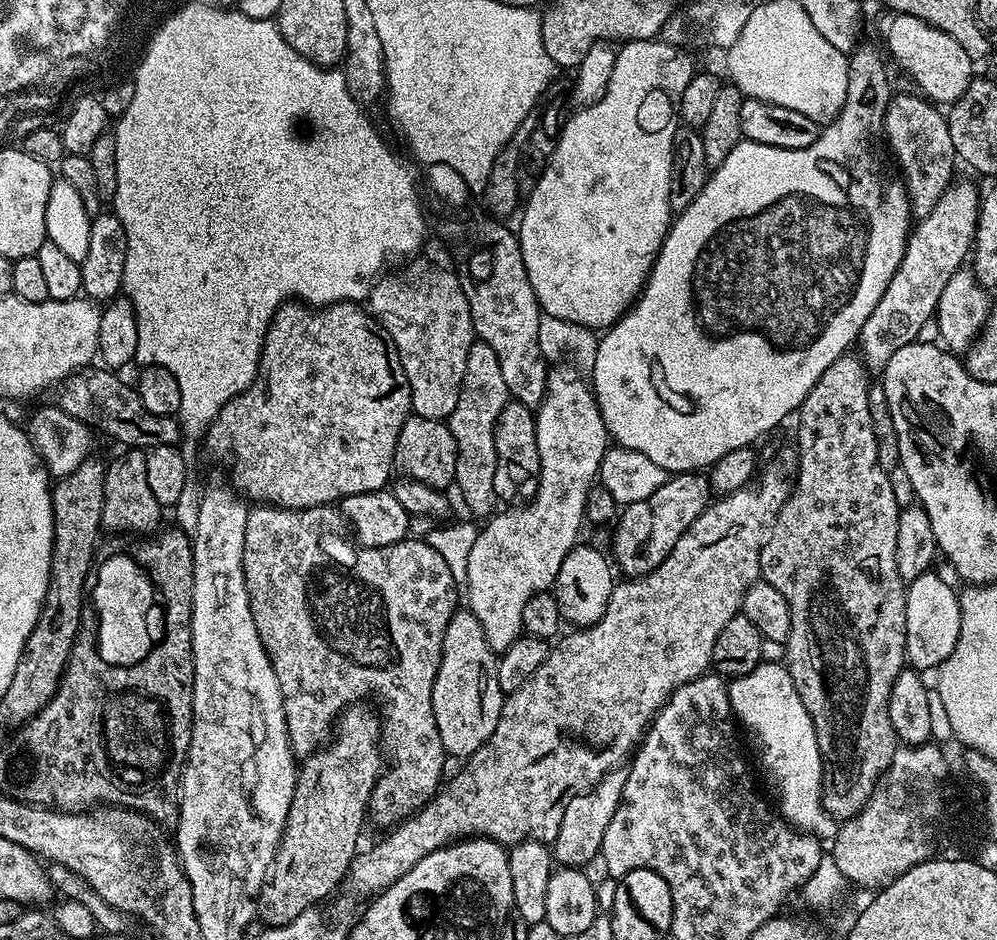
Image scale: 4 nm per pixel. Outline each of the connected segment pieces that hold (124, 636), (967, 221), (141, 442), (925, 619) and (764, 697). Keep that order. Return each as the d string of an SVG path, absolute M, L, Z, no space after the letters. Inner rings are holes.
M112 556L101 564L99 561L90 588L90 608L96 611L98 630L96 648L104 659L101 661L114 668L131 668L145 660L154 647L154 640L144 629L148 624L148 611L152 608L152 596L154 600L154 585L147 571L137 561L136 564L128 556Z
M953 179L942 198L938 198L934 210L913 227L902 262L898 270L894 270L890 286L886 286L882 298L878 298L874 314L866 318L858 337L859 355L869 369L883 370L902 346L917 343L922 326L935 317L938 298L942 298L946 282L965 267L973 251L981 199L981 189L976 189L970 181Z
M89 367L87 370L73 372L65 380L60 380L47 389L46 397L49 405L60 408L74 418L91 422L97 429L101 428L108 436L113 436L125 449L138 448L147 450L154 446L179 445L181 443L180 422L176 416L150 414L146 406L142 406L142 398L138 398L135 387L124 380L119 380L115 371L107 367Z
M929 570L909 581L905 592L906 646L905 661L919 672L939 669L954 650L961 632L961 608L959 593L940 576Z
M759 663L750 674L735 677L727 685L733 717L752 735L760 751L760 764L776 787L780 799L778 811L793 828L828 842L836 835L837 821L820 801L824 763L818 750L818 734L814 722L798 698L798 690L783 663ZM744 723L744 724L743 724Z

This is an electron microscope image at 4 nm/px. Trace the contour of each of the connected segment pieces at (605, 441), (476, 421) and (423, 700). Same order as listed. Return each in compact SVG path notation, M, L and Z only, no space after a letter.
M571 363L568 364L560 364L557 368L556 365L549 367L548 389L543 402L535 409L540 455L538 490L523 506L509 507L512 508L509 512L497 511L487 521L489 524L477 531L466 562L467 607L474 614L474 618L482 622L482 634L497 654L506 651L524 632L522 610L526 607L526 602L530 602L534 593L547 592L555 585L558 570L562 570L562 558L566 558L566 554L576 547L581 539L580 524L585 523L586 494L589 487L597 483L600 463L610 447L610 437L589 381L585 377L583 380L575 372L577 369Z
M473 342L470 354L466 358L466 374L460 387L458 406L454 406L452 415L446 423L454 434L456 443L455 487L460 487L460 496L464 499L465 506L480 516L485 515L484 517L487 517L498 504L494 490L494 430L498 414L502 414L509 399L506 381L502 379L502 366L498 366L498 354L494 354L489 344Z
M260 504L259 506L249 507L248 517L246 518L246 538L244 539L244 549L242 550L242 566L244 567L244 581L246 582L246 590L250 598L250 610L254 614L254 626L258 630L258 634L262 638L262 646L266 650L266 654L270 658L270 662L274 666L274 674L278 678L278 686L282 690L282 702L284 703L284 713L286 714L286 730L288 731L288 741L292 747L292 755L296 758L311 756L312 753L318 751L328 743L336 723L336 717L348 707L349 704L367 701L368 696L377 696L380 699L378 703L378 712L382 717L382 752L386 757L386 767L383 769L379 782L374 786L372 797L368 803L367 815L376 824L388 824L387 826L395 826L401 820L407 820L413 812L419 812L442 787L444 776L444 760L446 761L446 753L442 746L442 738L438 738L438 722L434 722L434 678L438 678L438 662L442 658L442 638L446 638L446 626L450 622L450 618L458 610L456 604L456 588L458 581L450 574L450 570L446 567L446 558L442 558L442 554L438 554L438 550L434 550L434 546L430 546L427 539L424 538L405 538L390 546L382 546L381 548L361 548L355 539L343 536L336 528L344 528L346 524L344 513L336 506L314 506L313 508L277 508L270 504Z

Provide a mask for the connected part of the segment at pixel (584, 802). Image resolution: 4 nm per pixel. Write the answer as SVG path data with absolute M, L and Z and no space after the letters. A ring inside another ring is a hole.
M621 766L605 774L587 792L574 797L566 806L566 814L562 814L562 826L558 826L558 834L550 842L552 859L561 868L583 869L592 859L600 856L602 838L606 838L606 826L610 826L610 818L614 818L614 810L622 802L622 790L626 790L627 767Z

